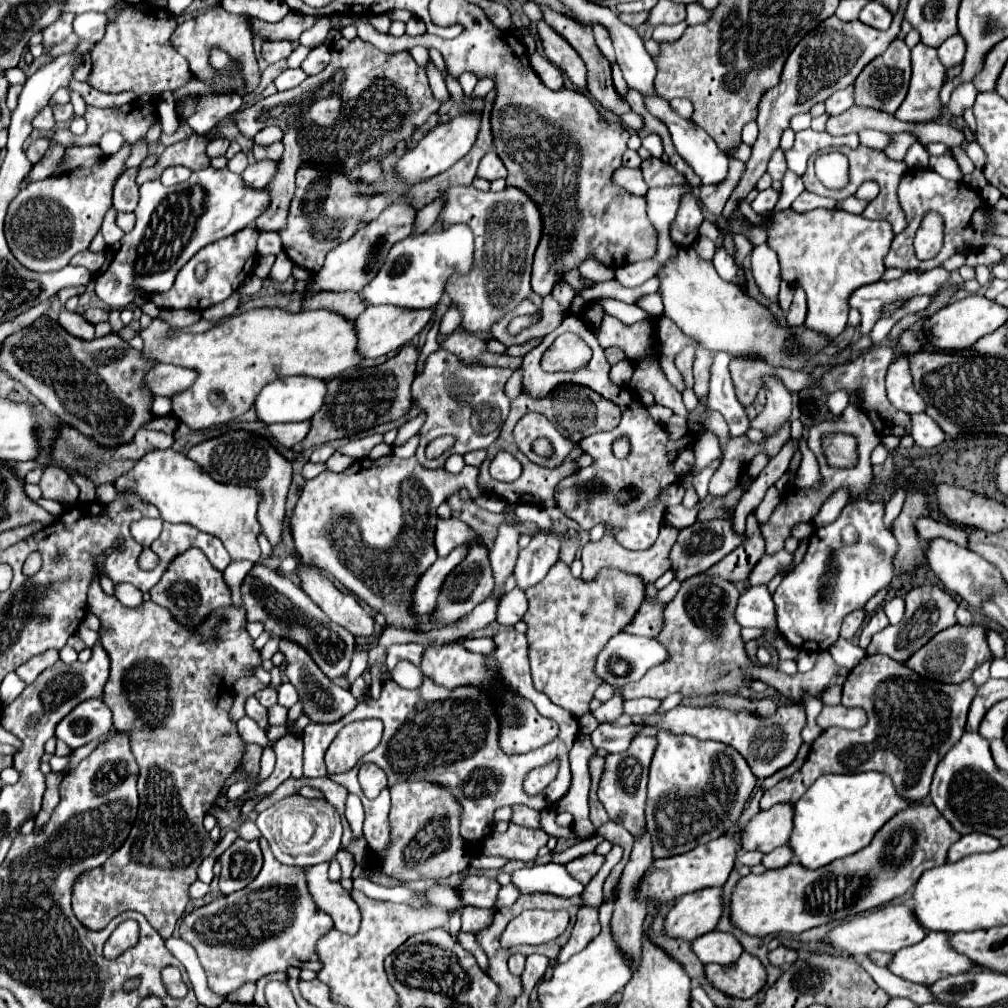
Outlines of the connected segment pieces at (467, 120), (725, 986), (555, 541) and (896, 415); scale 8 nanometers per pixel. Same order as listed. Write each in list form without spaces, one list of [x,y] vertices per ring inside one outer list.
[[[479,110],[461,112],[459,116],[451,118],[449,122],[437,124],[435,128],[431,128],[427,132],[427,136],[413,150],[405,152],[405,156],[399,160],[399,164],[397,164],[399,176],[407,184],[415,184],[415,182],[421,182],[421,180],[427,180],[435,174],[445,172],[449,166],[453,166],[457,160],[461,160],[471,150],[471,146],[477,140],[479,130],[481,130],[481,112]]]
[[[743,952],[741,958],[731,966],[707,964],[705,972],[715,988],[737,998],[751,998],[767,984],[765,966],[759,958],[747,952]]]
[[[541,530],[533,536],[527,548],[519,552],[519,560],[515,566],[517,586],[527,590],[541,582],[549,568],[559,560],[563,534],[557,530]]]
[[[889,345],[871,346],[869,350],[865,350],[859,358],[847,362],[847,364],[839,364],[835,368],[831,368],[829,372],[823,374],[823,380],[819,382],[821,388],[825,388],[829,394],[839,390],[839,388],[845,388],[847,392],[855,392],[855,390],[861,390],[863,392],[863,402],[861,402],[861,408],[863,412],[871,418],[877,434],[885,436],[885,434],[893,434],[893,436],[905,436],[911,432],[911,426],[909,426],[909,416],[901,410],[895,410],[895,406],[891,406],[889,398],[887,398],[887,390],[885,390],[885,374],[887,374],[887,368],[889,364],[895,360],[895,350]]]

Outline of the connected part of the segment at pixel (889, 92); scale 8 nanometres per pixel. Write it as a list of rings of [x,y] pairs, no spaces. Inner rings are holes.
[[[895,38],[891,46],[873,62],[869,62],[855,84],[855,106],[867,106],[875,110],[885,110],[887,114],[895,114],[895,110],[901,106],[905,94],[907,94],[907,82],[911,80],[911,60],[909,60],[909,48],[901,38]]]

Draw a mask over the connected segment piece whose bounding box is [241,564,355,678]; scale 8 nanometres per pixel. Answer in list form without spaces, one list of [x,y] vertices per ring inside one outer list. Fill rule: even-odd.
[[[255,564],[245,580],[241,582],[241,600],[247,612],[247,620],[259,620],[265,624],[265,630],[277,638],[289,638],[299,646],[307,648],[315,664],[325,672],[325,676],[345,676],[349,670],[349,662],[355,650],[355,638],[345,628],[331,622],[323,610],[319,610],[307,594],[291,580],[279,576],[275,570],[269,570],[263,564]]]

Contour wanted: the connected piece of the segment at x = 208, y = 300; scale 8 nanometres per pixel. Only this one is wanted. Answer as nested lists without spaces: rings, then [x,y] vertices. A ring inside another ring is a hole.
[[[249,226],[249,228],[239,230],[239,234],[233,234],[231,238],[223,238],[219,242],[213,242],[211,246],[205,246],[203,250],[199,250],[199,254],[195,254],[187,262],[187,266],[183,266],[183,270],[179,272],[179,276],[175,280],[175,286],[169,292],[155,294],[151,298],[151,302],[155,302],[161,310],[163,308],[185,308],[185,310],[203,312],[205,308],[227,300],[235,290],[239,290],[239,286],[245,282],[245,278],[249,278],[253,274],[253,268],[257,262],[257,252],[255,252],[257,238],[259,238],[259,228]],[[199,262],[209,264],[209,274],[207,274],[207,280],[203,280],[203,282],[195,280],[195,269]]]

